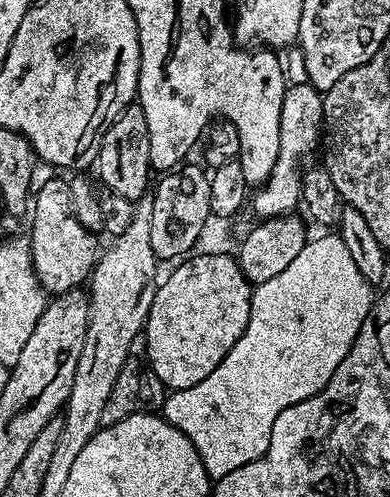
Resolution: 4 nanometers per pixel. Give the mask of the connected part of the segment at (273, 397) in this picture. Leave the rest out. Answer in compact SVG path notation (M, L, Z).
M320 234L324 235L309 238L302 253L298 253L278 277L255 284L250 321L218 369L214 369L210 377L198 381L198 385L173 391L164 400L163 418L190 437L194 449L198 449L198 457L202 457L202 465L206 465L208 478L213 481L226 477L226 473L234 473L234 469L242 469L242 465L250 465L250 461L266 453L270 429L274 429L278 413L290 409L290 405L298 405L298 401L314 397L327 385L330 377L334 377L334 369L338 369L346 353L350 353L362 329L362 321L366 321L370 313L374 302L373 284L362 277L339 234Z

